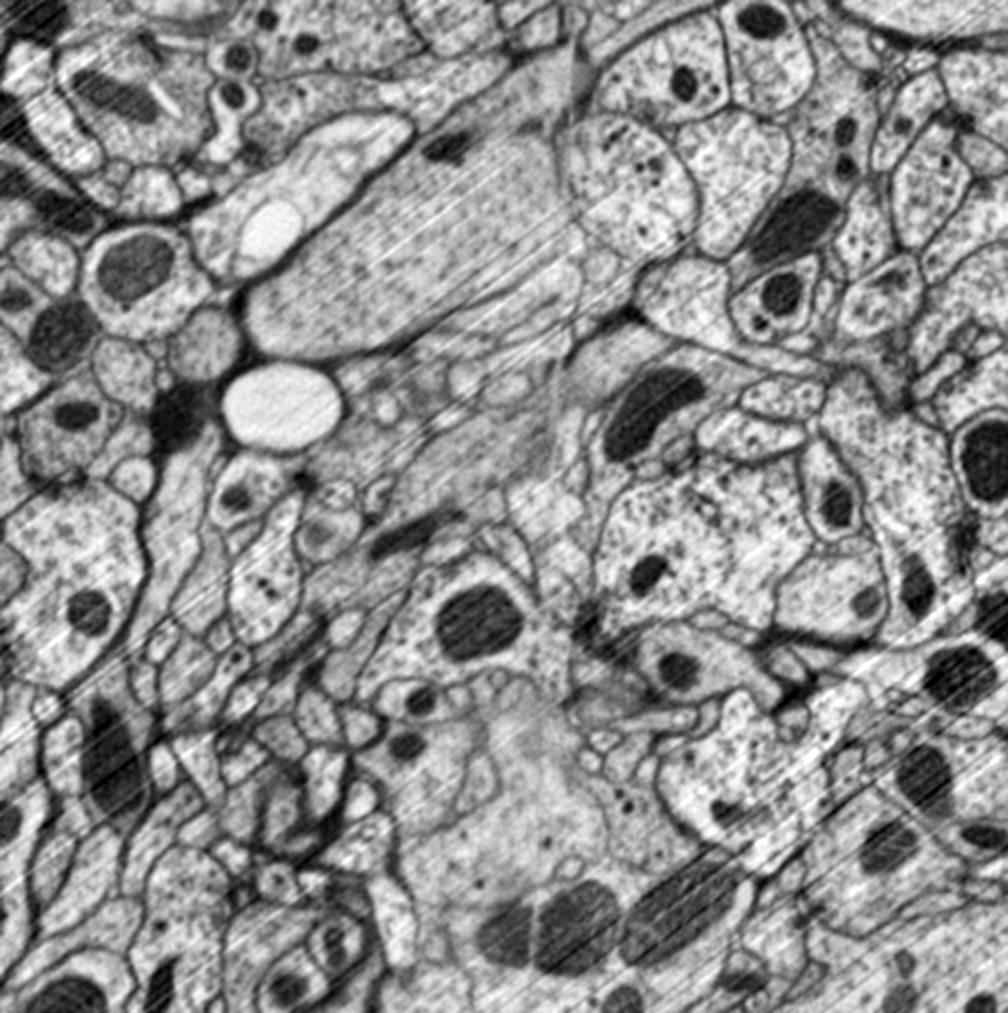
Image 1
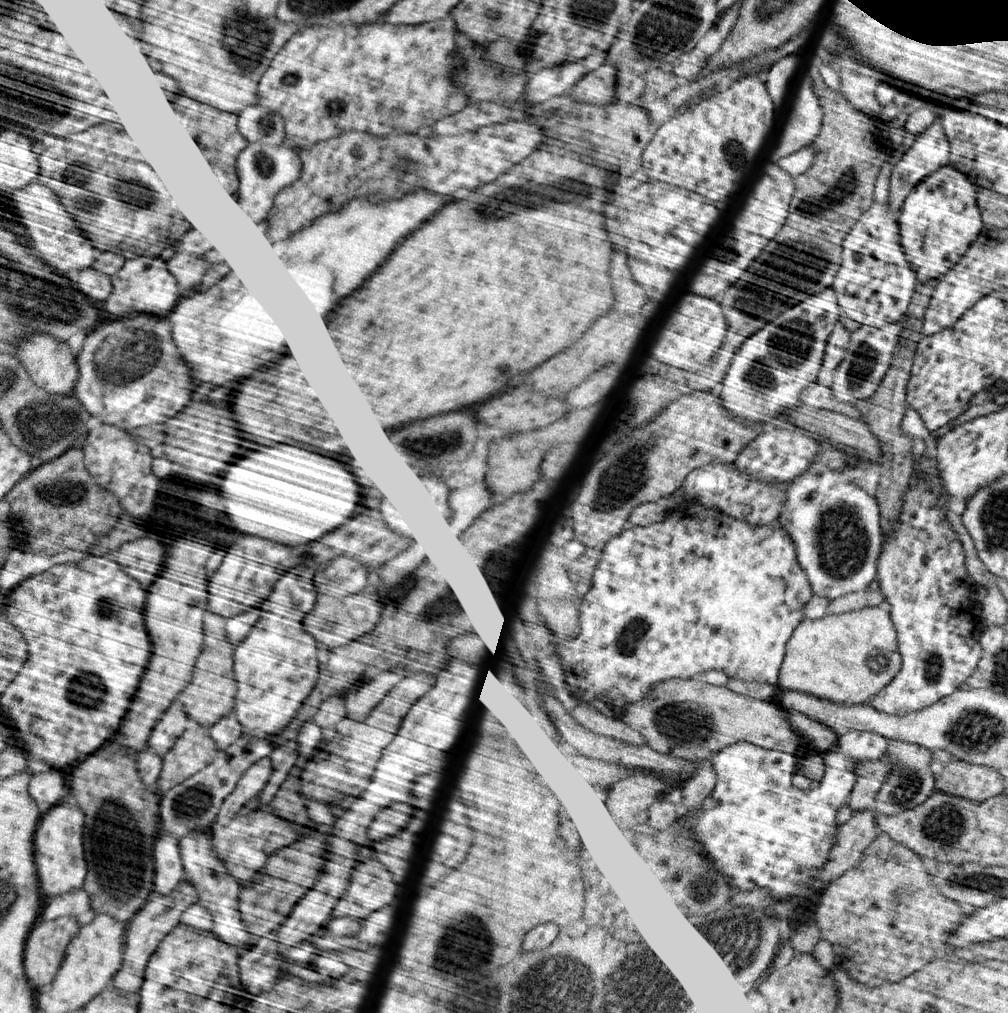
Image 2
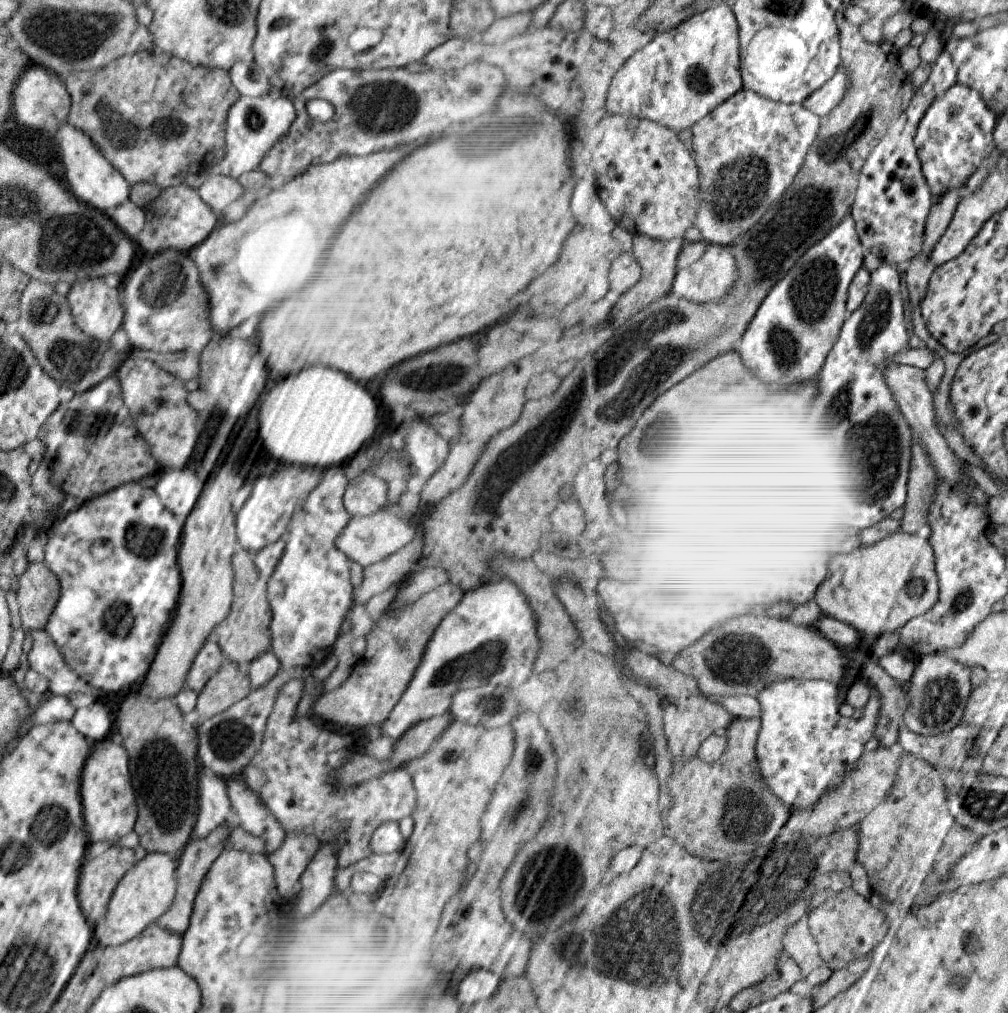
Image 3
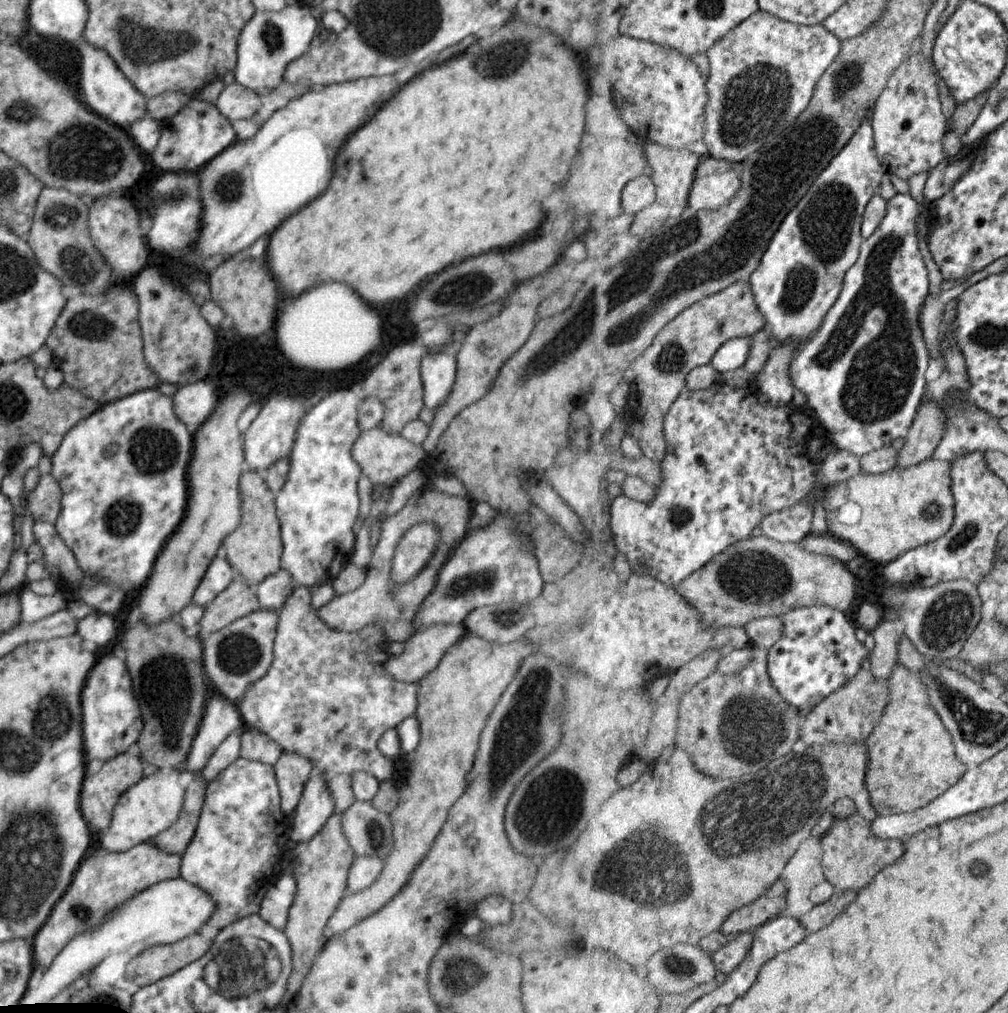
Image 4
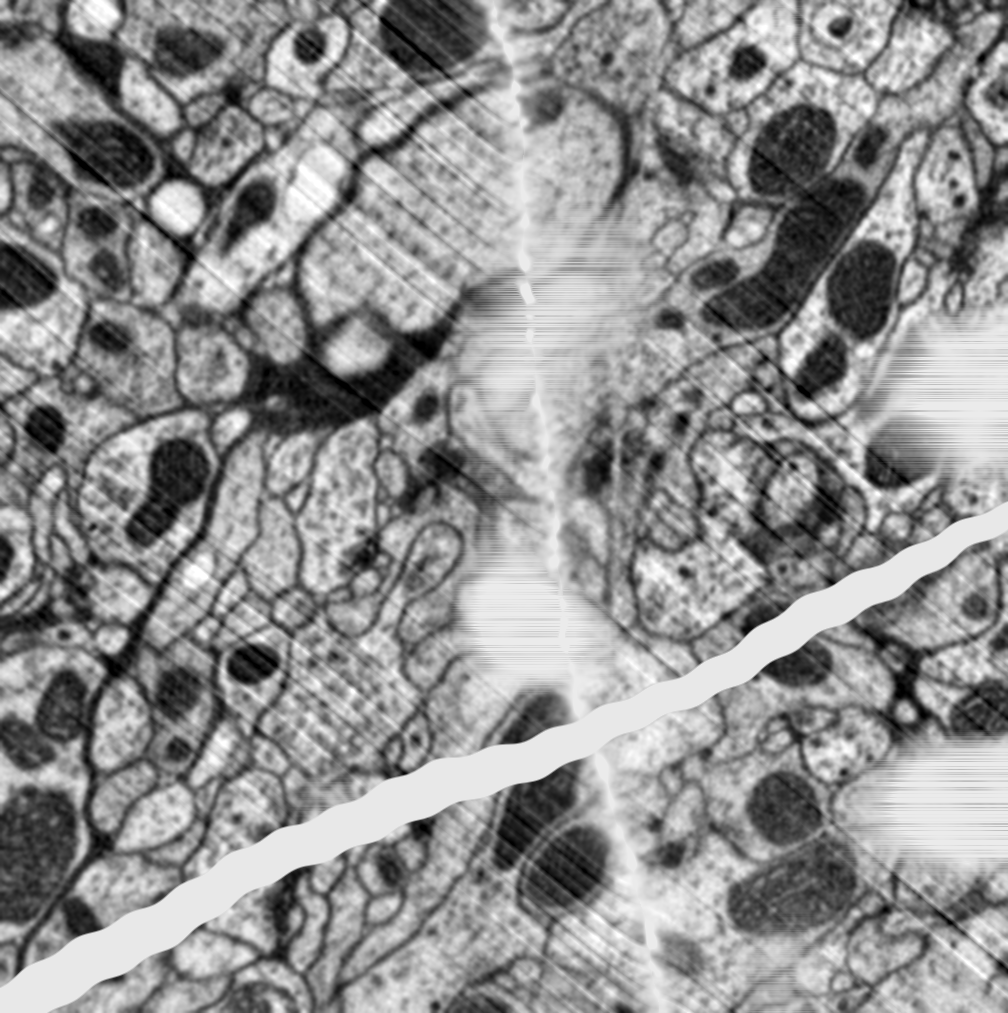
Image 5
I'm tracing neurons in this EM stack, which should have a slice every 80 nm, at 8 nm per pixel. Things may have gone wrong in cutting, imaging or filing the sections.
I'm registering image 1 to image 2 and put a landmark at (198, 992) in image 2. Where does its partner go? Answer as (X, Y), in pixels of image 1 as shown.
(190, 907)

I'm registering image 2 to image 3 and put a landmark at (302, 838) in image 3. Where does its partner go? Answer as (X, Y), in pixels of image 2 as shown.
(261, 917)

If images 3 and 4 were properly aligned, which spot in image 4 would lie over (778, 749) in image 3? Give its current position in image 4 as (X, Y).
(783, 669)

